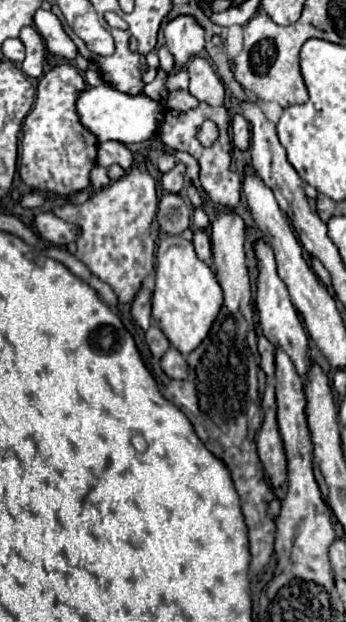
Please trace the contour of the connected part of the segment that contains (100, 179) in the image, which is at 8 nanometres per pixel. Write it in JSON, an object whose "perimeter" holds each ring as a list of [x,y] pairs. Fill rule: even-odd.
{"perimeter":[[[95,165],[90,173],[91,186],[95,189],[101,189],[110,184],[111,180],[107,175],[108,168]]]}

